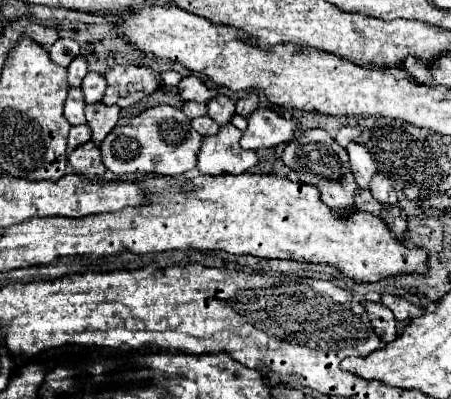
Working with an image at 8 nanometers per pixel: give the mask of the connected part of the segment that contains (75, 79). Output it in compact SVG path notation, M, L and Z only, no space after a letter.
M77 56L77 58L69 64L67 72L69 72L69 74L67 74L69 86L71 86L71 88L81 86L81 82L83 82L83 78L85 78L85 74L87 74L87 62L85 62L85 58L83 58L83 56Z

